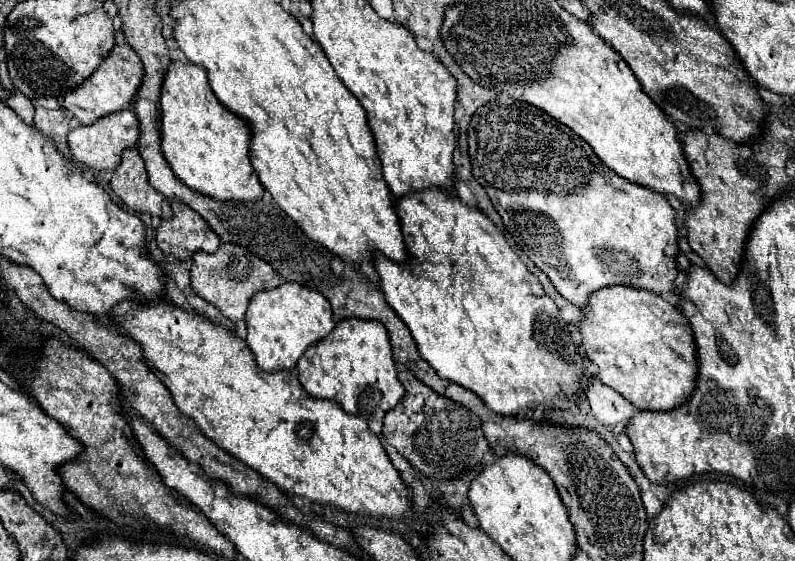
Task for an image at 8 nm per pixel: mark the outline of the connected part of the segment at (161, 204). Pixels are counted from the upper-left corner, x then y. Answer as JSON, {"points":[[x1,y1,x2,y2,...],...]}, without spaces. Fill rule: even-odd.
{"points":[[135,148,123,152,123,160,111,178,113,192,123,200,123,204,133,212,147,212,159,216,161,220,171,218,169,200,163,198,147,180,143,158]]}

